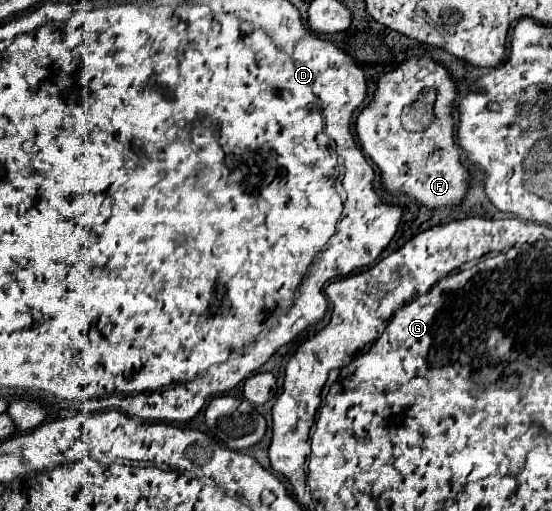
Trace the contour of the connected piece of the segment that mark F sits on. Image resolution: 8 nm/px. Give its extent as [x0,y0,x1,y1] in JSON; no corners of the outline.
[357,57,471,209]

